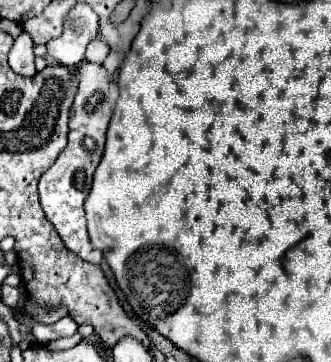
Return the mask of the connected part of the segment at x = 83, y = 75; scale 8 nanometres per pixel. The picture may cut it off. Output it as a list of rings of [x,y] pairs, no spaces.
[[[81,62],[75,70],[75,76],[79,80],[79,88],[71,106],[71,116],[69,116],[69,144],[65,150],[59,154],[57,162],[41,176],[39,180],[39,196],[41,196],[41,206],[45,210],[47,220],[57,228],[63,244],[77,256],[81,256],[87,262],[101,264],[103,262],[103,252],[95,250],[91,246],[89,234],[87,234],[87,224],[85,224],[85,210],[83,202],[91,190],[93,182],[93,172],[97,164],[101,162],[103,148],[105,148],[105,132],[111,120],[111,108],[107,104],[107,94],[109,94],[109,80],[107,72],[101,64],[93,62]]]

